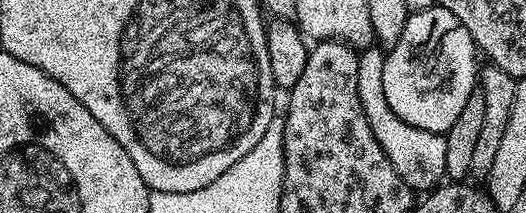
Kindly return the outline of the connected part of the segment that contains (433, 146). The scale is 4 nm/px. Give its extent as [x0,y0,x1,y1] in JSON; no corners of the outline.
[356,46,447,192]

